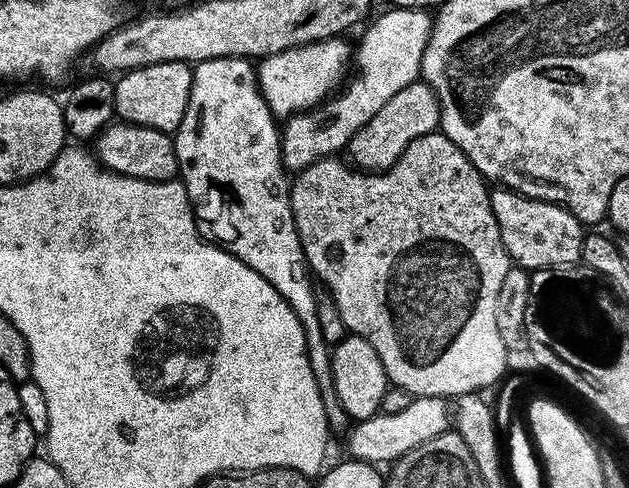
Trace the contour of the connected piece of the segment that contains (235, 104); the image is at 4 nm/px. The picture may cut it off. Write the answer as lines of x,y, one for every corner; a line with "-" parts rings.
246,57
211,58
192,65
192,69
191,98
187,98
187,110
183,114
183,122
179,122
173,136
173,145
179,158
179,180
185,185
185,193
193,208
193,221
204,239
216,244
224,252
230,252
235,258
239,258
239,262
251,266
260,276
267,278
267,282
271,282
271,286
275,286
275,290
279,290
279,294
289,303
291,310
295,310
305,331
311,370
321,391
327,422
330,429
344,429
350,423
351,417
343,410
335,394
335,382
331,374
331,345
323,338
323,330
319,330
317,292
313,288
315,277
309,271
307,254
303,250
303,242
295,226
295,214
291,210
291,184
287,176
285,180
287,169
281,163
281,132
278,121
261,93
254,65

